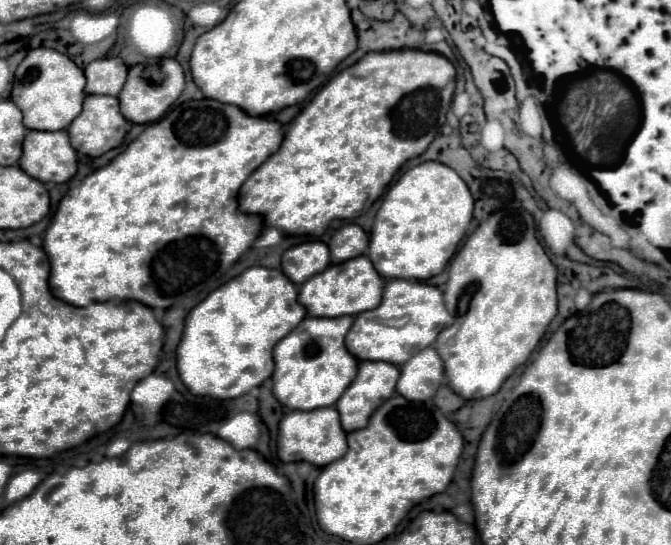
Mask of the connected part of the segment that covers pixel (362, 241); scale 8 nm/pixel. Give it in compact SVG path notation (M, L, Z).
M346 224L332 236L328 246L332 254L332 264L340 264L342 260L364 254L364 250L368 248L368 236L358 224Z

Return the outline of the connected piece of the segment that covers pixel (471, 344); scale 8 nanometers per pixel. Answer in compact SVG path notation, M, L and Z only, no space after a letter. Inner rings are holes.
M526 210L492 212L468 236L450 264L450 276L444 290L444 302L454 318L454 324L450 328L444 328L434 344L446 364L450 388L456 394L472 400L492 396L500 390L502 382L528 360L548 324L556 316L556 276L558 268L540 246L536 238L534 218Z

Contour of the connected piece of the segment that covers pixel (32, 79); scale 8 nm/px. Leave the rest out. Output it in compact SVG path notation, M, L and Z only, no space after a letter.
M36 48L26 54L16 70L12 88L12 102L22 110L24 124L30 130L66 130L74 116L82 110L86 76L84 72L62 52L52 48Z

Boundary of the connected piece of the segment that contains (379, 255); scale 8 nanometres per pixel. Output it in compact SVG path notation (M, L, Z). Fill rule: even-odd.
M422 162L390 186L376 214L368 258L382 278L428 280L440 274L472 220L474 200L456 170L442 162Z

